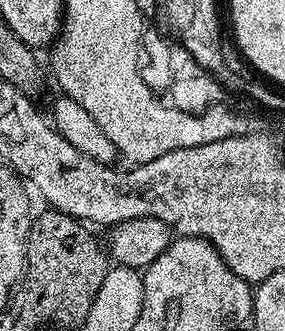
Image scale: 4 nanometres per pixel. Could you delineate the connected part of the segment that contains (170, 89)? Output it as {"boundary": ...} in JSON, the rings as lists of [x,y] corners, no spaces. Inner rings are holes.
{"boundary":[[[163,31],[160,32],[158,43],[162,45],[162,49],[156,53],[154,53],[154,49],[132,49],[134,71],[137,73],[139,81],[143,82],[141,91],[147,92],[148,100],[160,104],[160,99],[162,99],[160,95],[164,95],[164,97],[168,97],[168,99],[164,99],[165,107],[191,118],[214,113],[216,109],[227,106],[227,89],[211,72],[204,69],[204,65],[200,65],[194,60],[192,53],[188,53],[184,49],[184,45],[170,47],[166,43],[166,35]],[[142,57],[148,57],[144,61],[144,71],[140,71],[140,63],[138,63],[138,61],[142,61]]]}

